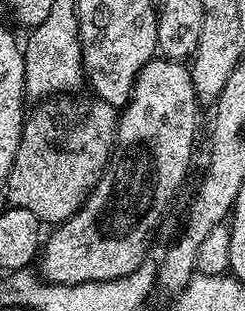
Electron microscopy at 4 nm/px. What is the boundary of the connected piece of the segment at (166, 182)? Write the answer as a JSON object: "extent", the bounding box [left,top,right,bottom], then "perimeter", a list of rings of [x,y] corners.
{"extent":[38,59,198,285],"perimeter":[[[153,59],[142,67],[138,79],[134,83],[132,97],[123,109],[119,110],[116,123],[116,145],[112,149],[112,159],[108,163],[108,169],[100,177],[99,183],[94,187],[94,191],[86,199],[86,203],[70,219],[61,221],[59,225],[51,230],[52,234],[47,234],[42,248],[38,254],[38,272],[45,281],[54,285],[81,285],[86,281],[113,281],[119,277],[125,277],[134,272],[140,265],[145,264],[148,253],[148,240],[152,237],[152,232],[164,221],[164,216],[168,213],[168,208],[172,205],[172,200],[180,193],[180,188],[184,185],[184,180],[188,177],[188,168],[192,165],[192,148],[196,145],[196,109],[198,102],[194,83],[192,82],[191,68],[182,61],[169,61],[167,59]]]}

